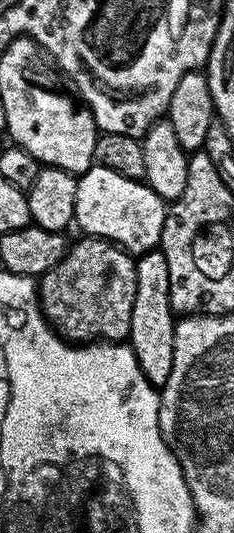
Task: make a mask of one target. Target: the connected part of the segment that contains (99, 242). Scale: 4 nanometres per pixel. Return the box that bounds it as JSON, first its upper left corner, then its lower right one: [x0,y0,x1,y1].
[38,234,136,342]

